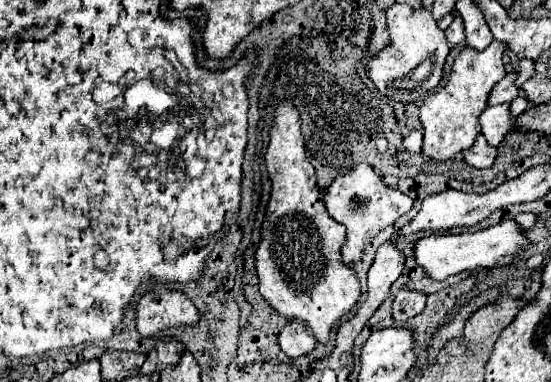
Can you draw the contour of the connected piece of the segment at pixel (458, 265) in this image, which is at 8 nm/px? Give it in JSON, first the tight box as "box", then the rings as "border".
{"box":[412,221,528,281],"border":[[[502,221],[498,225],[492,225],[482,231],[474,233],[460,233],[460,235],[428,235],[412,243],[414,257],[418,267],[424,269],[424,273],[436,281],[442,281],[450,275],[458,275],[462,271],[472,271],[476,267],[492,269],[510,265],[522,249],[528,247],[528,241],[518,227],[516,221]]]}

